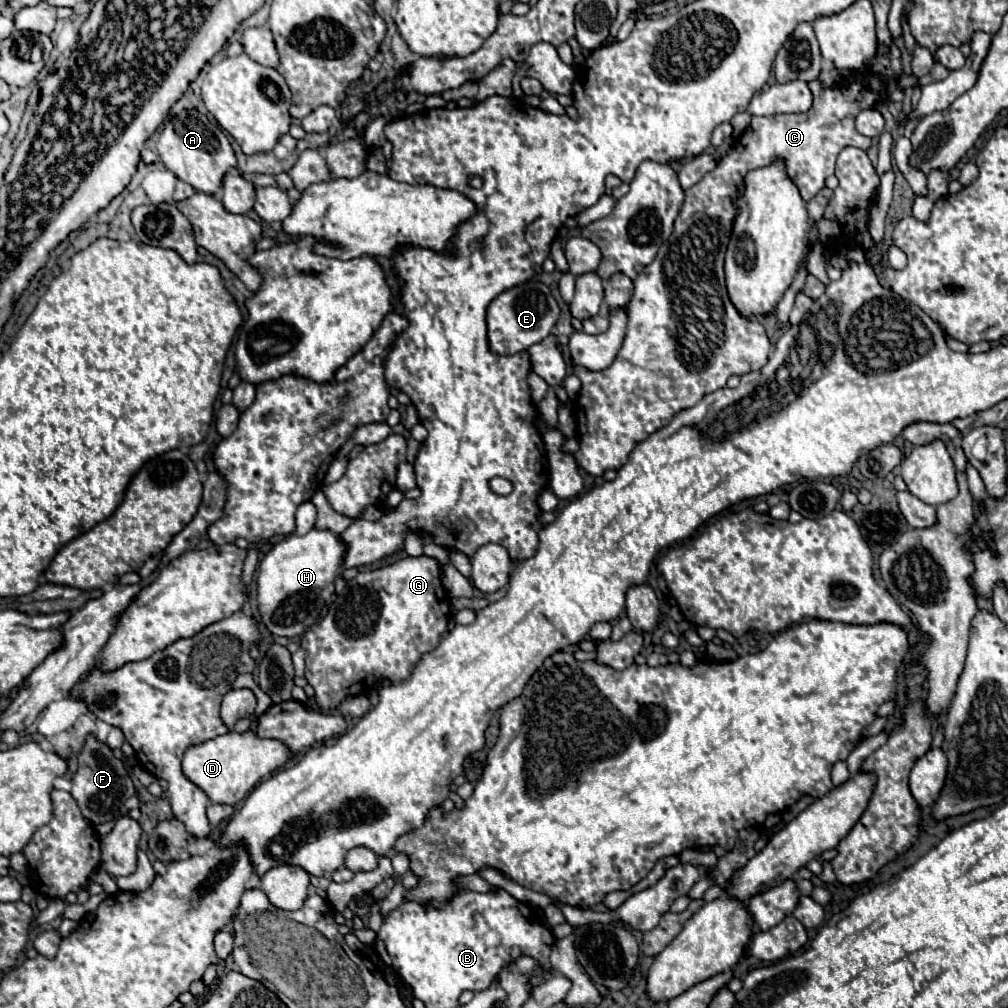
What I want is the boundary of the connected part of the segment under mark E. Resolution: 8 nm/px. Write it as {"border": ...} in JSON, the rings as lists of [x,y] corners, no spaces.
{"border":[[[527,281],[527,283],[539,283],[535,289],[509,289],[495,297],[487,309],[487,337],[489,347],[497,355],[513,355],[519,351],[529,349],[535,343],[541,343],[549,337],[553,325],[559,319],[559,305],[551,295],[551,289],[541,281]]]}

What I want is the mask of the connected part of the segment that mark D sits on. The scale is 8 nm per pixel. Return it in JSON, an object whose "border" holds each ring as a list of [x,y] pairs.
{"border":[[[231,731],[221,737],[209,739],[201,745],[189,747],[183,757],[183,773],[207,793],[211,803],[235,805],[243,801],[263,777],[285,767],[291,757],[293,753],[279,739],[261,739],[251,731]]]}

